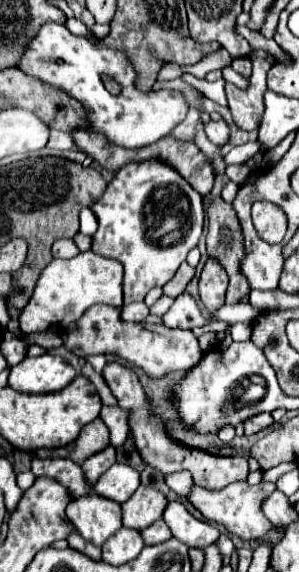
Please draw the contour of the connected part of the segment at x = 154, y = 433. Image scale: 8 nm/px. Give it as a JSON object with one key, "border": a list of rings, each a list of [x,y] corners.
{"border":[[[108,363],[104,367],[102,377],[106,379],[108,387],[112,389],[114,397],[118,399],[118,405],[122,409],[128,411],[128,419],[130,419],[130,429],[134,433],[134,441],[136,441],[136,449],[140,453],[140,457],[154,469],[158,469],[160,473],[174,473],[174,471],[190,471],[194,477],[196,485],[204,485],[208,489],[224,489],[230,483],[236,481],[246,481],[250,469],[248,469],[248,461],[246,457],[224,457],[224,455],[214,455],[202,449],[194,449],[188,445],[178,443],[176,439],[172,439],[166,429],[164,429],[164,421],[152,411],[152,403],[146,397],[136,373],[128,367],[122,367],[120,363]]]}

